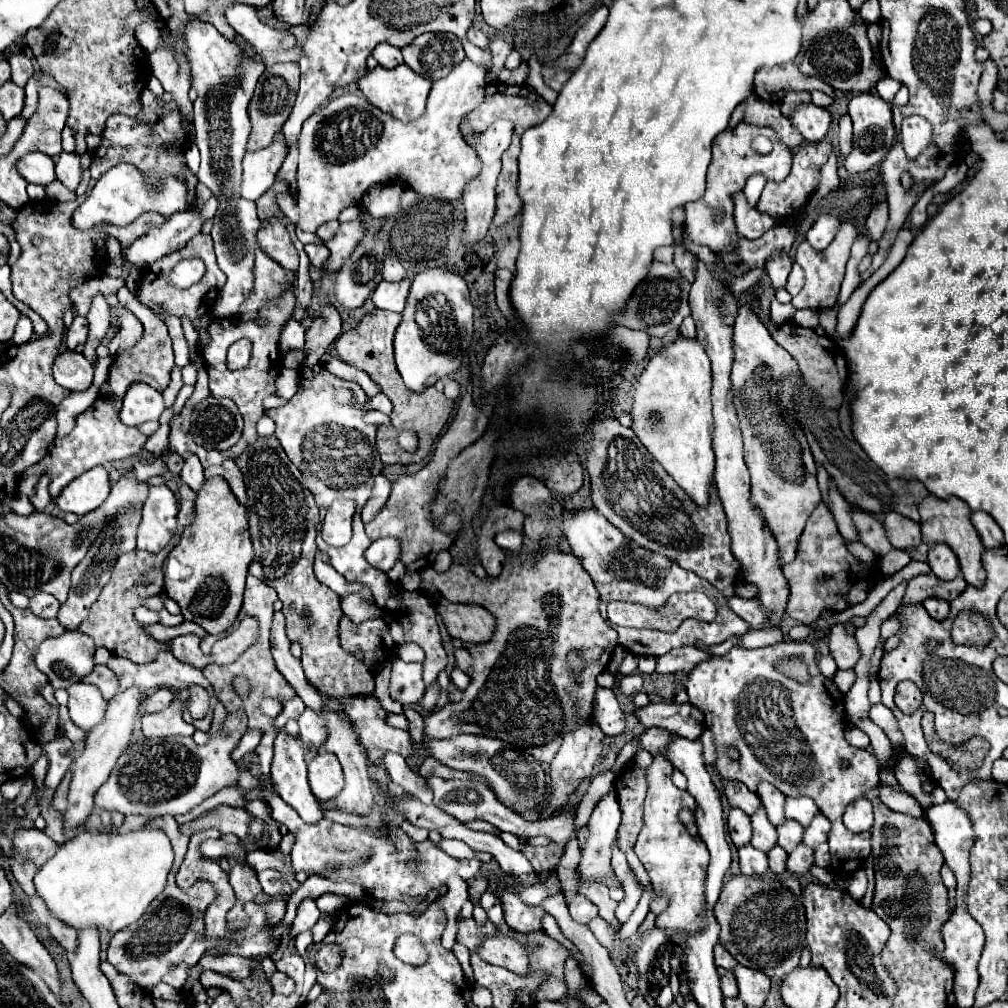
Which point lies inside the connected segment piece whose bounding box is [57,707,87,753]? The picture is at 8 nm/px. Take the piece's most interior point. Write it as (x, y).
(66, 727)

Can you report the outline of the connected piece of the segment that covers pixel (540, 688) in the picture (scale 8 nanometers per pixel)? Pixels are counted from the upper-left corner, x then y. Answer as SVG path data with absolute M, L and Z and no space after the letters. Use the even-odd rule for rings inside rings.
M549 549L537 559L529 555L509 555L503 573L495 579L475 577L463 565L451 565L447 573L425 569L421 579L433 583L439 593L451 603L477 603L491 611L497 619L493 639L483 645L467 645L475 661L475 673L471 685L465 689L463 701L457 705L445 705L425 717L425 733L431 739L447 739L457 733L477 733L497 737L525 753L533 755L539 763L551 763L559 751L563 735L577 725L589 721L593 713L595 677L603 673L611 661L613 649L617 647L617 633L599 613L599 595L593 581L581 567L581 561L571 553ZM577 651L583 657L583 671L575 673L569 669L567 653Z

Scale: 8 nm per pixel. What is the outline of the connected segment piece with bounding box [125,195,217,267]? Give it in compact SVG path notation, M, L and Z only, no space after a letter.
M213 195L205 203L203 213L183 211L171 215L167 223L155 227L145 237L137 239L129 249L125 249L125 259L139 267L145 267L153 261L159 261L165 255L175 253L177 249L185 247L185 243L193 239L195 233L201 231L201 225L215 215L215 209L217 209L217 197Z

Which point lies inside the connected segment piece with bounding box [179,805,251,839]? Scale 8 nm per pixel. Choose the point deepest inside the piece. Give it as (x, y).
(225, 819)

